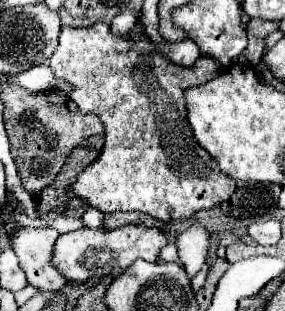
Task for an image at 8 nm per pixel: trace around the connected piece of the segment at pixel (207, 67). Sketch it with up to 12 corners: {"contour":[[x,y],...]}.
{"contour":[[138,20],[62,28],[48,66],[98,114],[72,192],[102,212],[188,218],[236,190]]}

